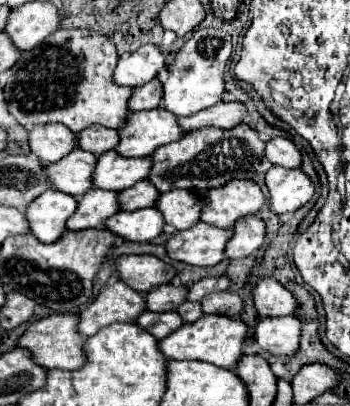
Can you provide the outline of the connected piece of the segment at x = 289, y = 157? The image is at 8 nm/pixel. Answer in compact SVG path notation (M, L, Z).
M282 136L266 142L264 158L268 158L274 166L282 166L282 168L298 168L302 164L302 156L296 150L296 146Z

